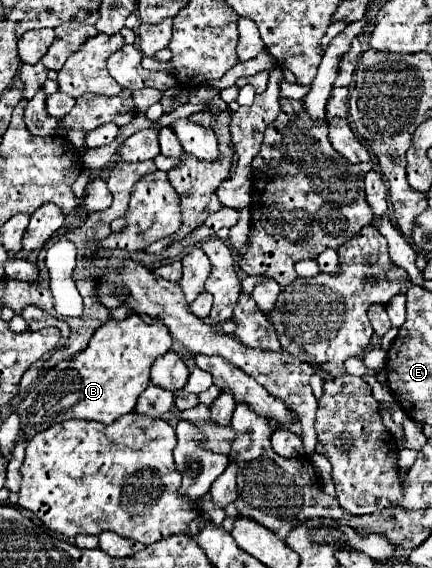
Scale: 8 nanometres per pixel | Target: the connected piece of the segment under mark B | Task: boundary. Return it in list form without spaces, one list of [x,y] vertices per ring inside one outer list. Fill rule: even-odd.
[[[131,315],[125,321],[107,321],[95,331],[85,351],[77,353],[73,359],[61,361],[27,389],[27,397],[17,407],[23,437],[31,439],[33,433],[45,431],[67,419],[113,423],[121,415],[131,413],[135,401],[149,385],[149,369],[153,361],[167,353],[171,343],[169,329],[161,321],[147,325],[139,315]]]

